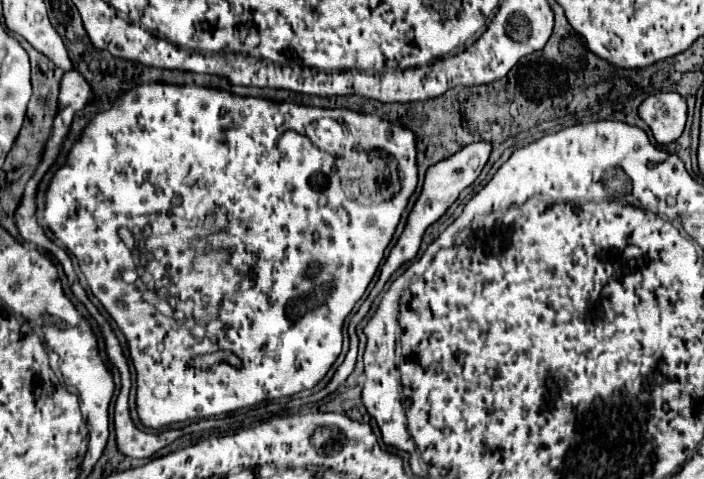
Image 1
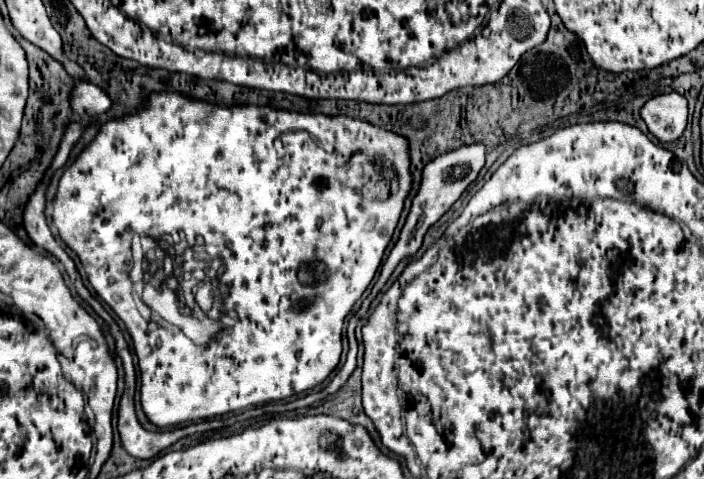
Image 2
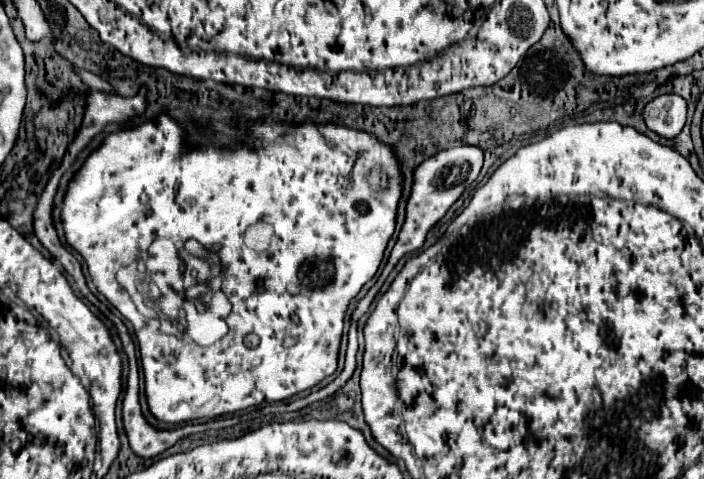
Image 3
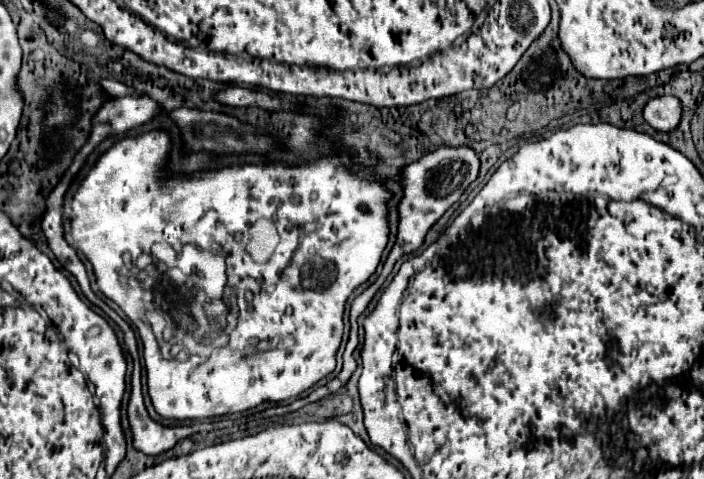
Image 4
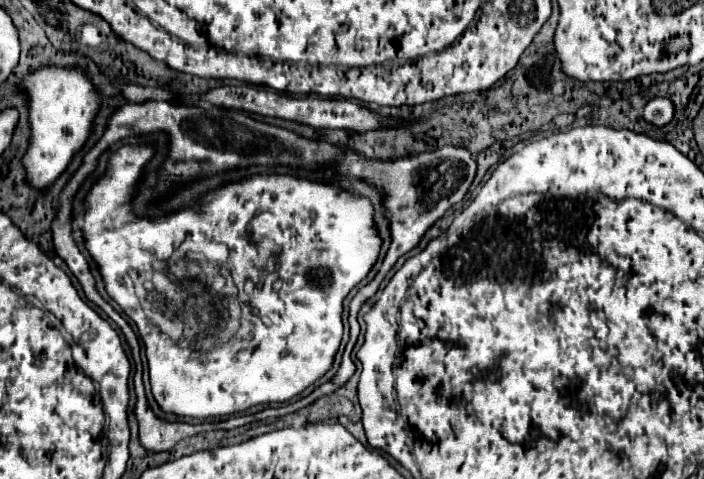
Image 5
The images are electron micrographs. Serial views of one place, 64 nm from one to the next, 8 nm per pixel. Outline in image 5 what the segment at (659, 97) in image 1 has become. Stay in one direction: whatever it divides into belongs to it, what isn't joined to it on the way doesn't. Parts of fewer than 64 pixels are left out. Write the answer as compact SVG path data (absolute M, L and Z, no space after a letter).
M652 98L644 106L644 120L654 126L666 126L674 116L674 106L668 98Z

